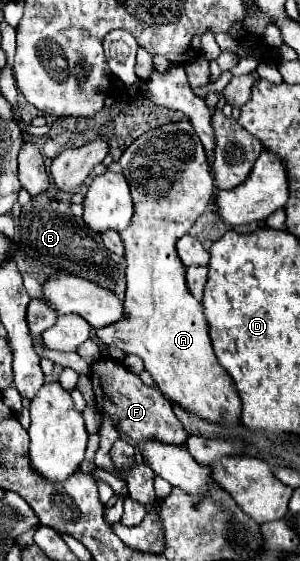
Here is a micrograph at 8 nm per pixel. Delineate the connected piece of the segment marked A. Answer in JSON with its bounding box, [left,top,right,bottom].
[97,120,241,426]

